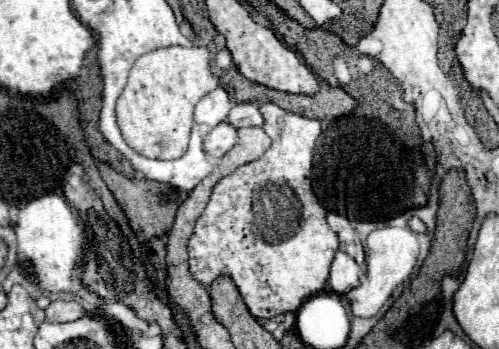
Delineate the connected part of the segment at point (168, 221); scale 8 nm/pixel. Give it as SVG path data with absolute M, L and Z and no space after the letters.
M98 162L98 170L100 170L102 180L110 188L110 192L114 194L116 202L120 204L120 208L128 216L128 222L130 222L130 226L136 232L140 242L146 242L146 240L150 240L154 236L160 236L160 234L166 234L172 228L176 210L188 196L184 190L172 188L172 186L162 184L162 182L154 182L154 180L136 180L136 178L130 180L130 178L124 178L122 174L112 170L104 162Z

